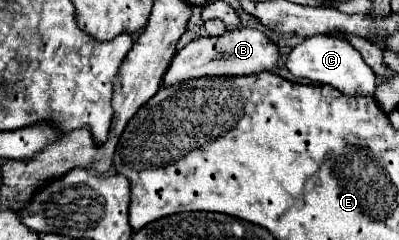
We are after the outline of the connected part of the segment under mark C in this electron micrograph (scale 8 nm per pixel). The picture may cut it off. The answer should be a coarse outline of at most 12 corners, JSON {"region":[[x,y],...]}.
{"region":[[338,35],[304,39],[288,55],[296,77],[348,97],[374,97],[374,71]]}

